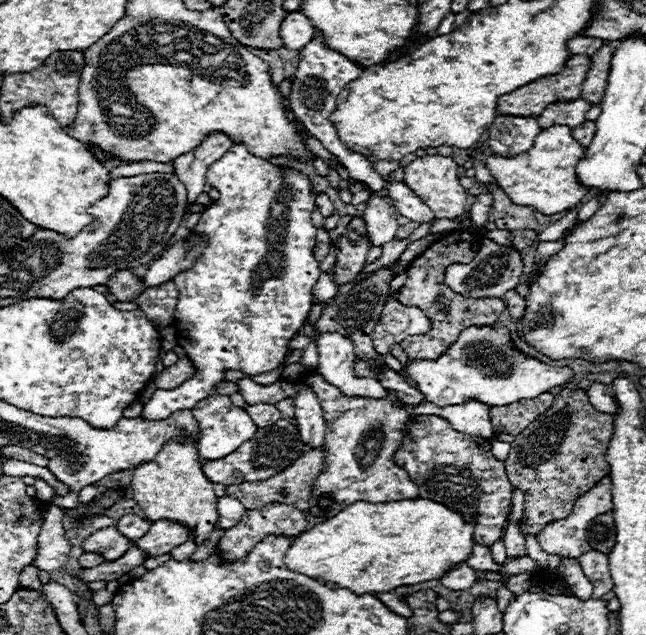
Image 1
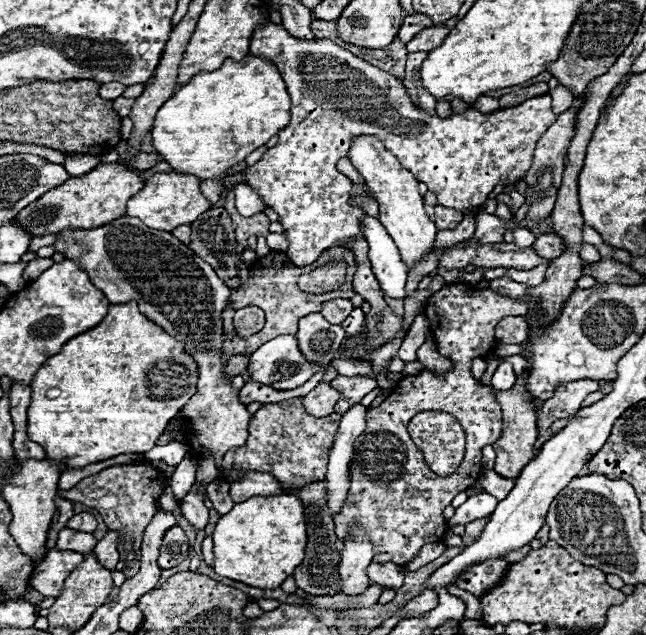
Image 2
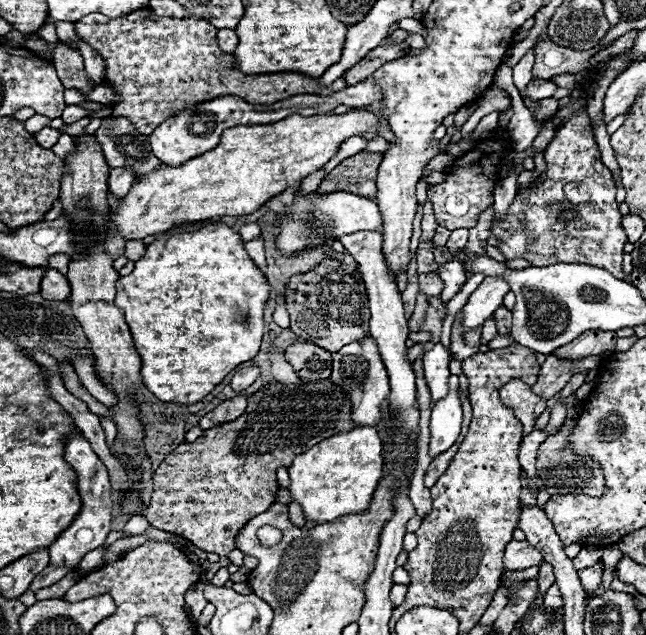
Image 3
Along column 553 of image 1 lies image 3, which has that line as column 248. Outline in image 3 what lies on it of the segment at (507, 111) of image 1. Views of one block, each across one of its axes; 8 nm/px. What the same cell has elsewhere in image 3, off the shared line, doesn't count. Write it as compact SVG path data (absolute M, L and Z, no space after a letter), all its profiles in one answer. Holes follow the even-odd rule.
M142 8L114 20L102 14L90 14L74 22L76 34L106 62L104 82L108 82L120 94L120 100L112 106L110 116L128 118L142 136L150 136L150 132L154 132L162 120L176 116L176 112L194 108L200 102L220 96L238 96L248 104L270 106L294 94L330 94L348 86L344 78L338 78L332 86L322 88L318 78L308 78L298 72L256 76L242 74L234 68L234 56L218 48L218 28L206 20L194 16L164 18L148 12L152 10Z

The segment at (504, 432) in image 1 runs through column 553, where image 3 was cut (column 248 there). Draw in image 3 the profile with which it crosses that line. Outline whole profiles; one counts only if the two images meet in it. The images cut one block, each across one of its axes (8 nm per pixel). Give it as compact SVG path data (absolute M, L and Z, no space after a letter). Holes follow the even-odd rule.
M236 396L236 398L230 398L226 402L222 402L220 406L216 406L212 412L208 412L200 420L200 428L208 430L208 428L214 428L218 424L226 424L226 422L236 420L246 410L248 400L250 400L250 396Z

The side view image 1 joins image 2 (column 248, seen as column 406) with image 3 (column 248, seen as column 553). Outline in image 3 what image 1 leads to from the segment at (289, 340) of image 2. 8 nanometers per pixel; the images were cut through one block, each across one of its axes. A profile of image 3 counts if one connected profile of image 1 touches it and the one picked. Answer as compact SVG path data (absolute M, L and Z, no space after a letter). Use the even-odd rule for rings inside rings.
M258 366L242 368L240 372L236 372L236 374L234 374L234 378L232 378L230 386L232 386L232 390L242 392L242 390L246 390L248 386L252 386L252 384L256 382L256 378L258 378L258 376L260 376L260 368L258 368Z

